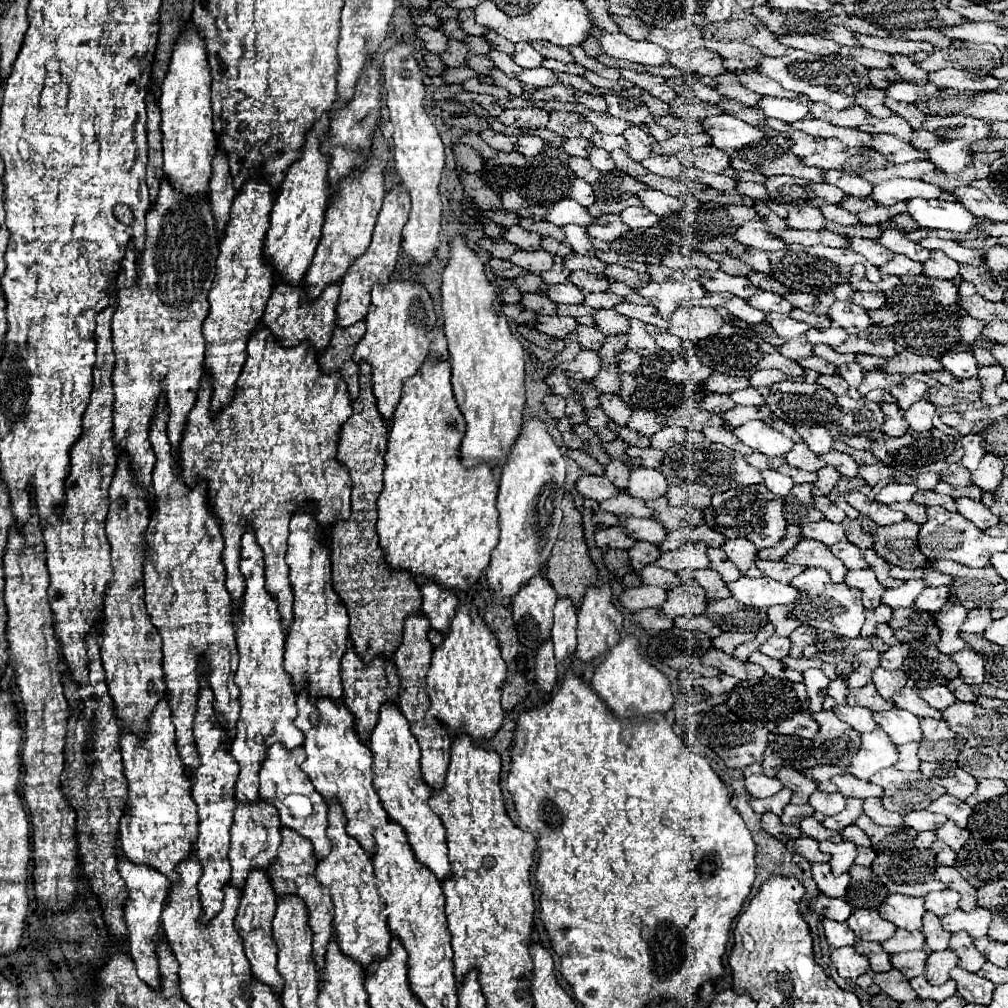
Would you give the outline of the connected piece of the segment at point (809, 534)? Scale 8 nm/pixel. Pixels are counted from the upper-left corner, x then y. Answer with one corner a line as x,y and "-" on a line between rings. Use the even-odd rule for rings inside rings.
818,521
818,523
806,523
802,525
802,537
804,539
816,539
822,541
824,545
834,545
836,541
844,539
844,529
838,523
830,523
830,521

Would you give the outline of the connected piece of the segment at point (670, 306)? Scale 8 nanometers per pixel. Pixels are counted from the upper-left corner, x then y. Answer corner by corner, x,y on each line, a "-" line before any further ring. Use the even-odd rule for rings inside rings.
662,281
648,283
638,289
638,293
656,307
658,315
668,319
680,305
682,299
700,299
706,295
704,287
694,281

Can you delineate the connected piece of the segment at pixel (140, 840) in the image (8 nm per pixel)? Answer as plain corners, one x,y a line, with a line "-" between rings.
162,699
148,721
148,737
140,739
132,733
122,733
122,759
124,759
124,777
128,781
128,807
126,815
120,819
120,847
128,861
136,865
150,865
152,869
158,869
162,875
166,875
170,881
178,881
178,873
174,873
174,865
178,861
184,861
184,857
190,855
190,849
194,849
194,837
198,835
198,813
196,803
192,799
192,781
186,777
184,763
178,755
176,741
174,741
174,725
170,719
170,707
168,701

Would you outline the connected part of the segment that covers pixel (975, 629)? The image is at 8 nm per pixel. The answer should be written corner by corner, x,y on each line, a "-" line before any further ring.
972,609
968,611
966,621
962,623
962,633
982,633
992,623
990,609

